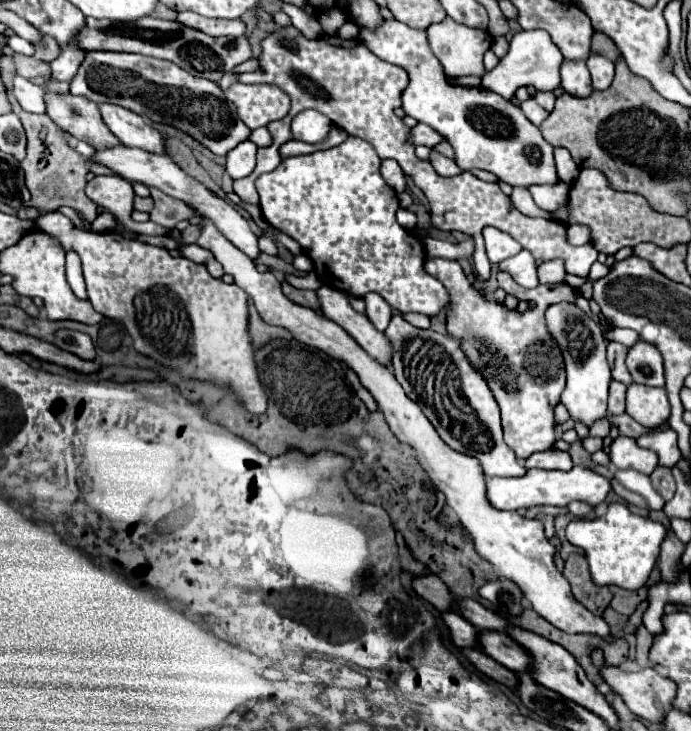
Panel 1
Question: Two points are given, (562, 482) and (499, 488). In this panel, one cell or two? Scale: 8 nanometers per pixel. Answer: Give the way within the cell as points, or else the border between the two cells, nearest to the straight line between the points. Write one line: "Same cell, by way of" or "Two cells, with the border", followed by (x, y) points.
Same cell, by way of (543, 485)

